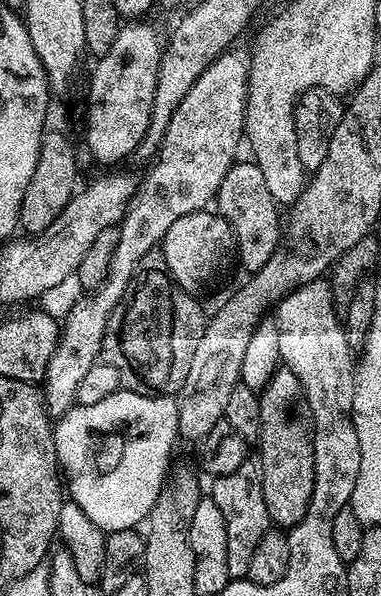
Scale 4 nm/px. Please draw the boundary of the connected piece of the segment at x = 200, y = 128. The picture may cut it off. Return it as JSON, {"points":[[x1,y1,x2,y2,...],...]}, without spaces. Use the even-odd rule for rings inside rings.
{"points":[[235,50,222,51,207,66,205,73,193,81,193,89,185,93,185,101,177,105,177,113,173,113,165,129,163,144,148,166,152,167,136,186,135,196,118,226,117,249,113,249,107,278,100,287,82,294,62,320,59,344,53,349,41,380,48,415,58,417,76,406,77,385,81,385,85,373,89,373,100,358,109,317,122,301,131,276,140,270,142,263,139,262,162,244,173,221,204,210,214,200,221,181,225,181,225,173,229,173,237,161,235,154,239,151,239,143,241,147,245,139,243,116,247,113,247,78,251,75,251,61,248,52]]}

